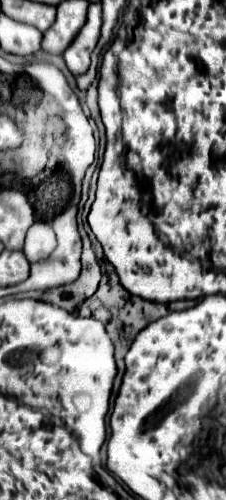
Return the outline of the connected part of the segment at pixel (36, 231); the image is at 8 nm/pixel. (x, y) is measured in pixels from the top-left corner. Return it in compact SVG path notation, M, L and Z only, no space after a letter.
M35 222L25 238L25 246L23 246L23 254L27 256L29 262L39 262L45 260L53 248L55 248L55 232L51 228L49 222Z

